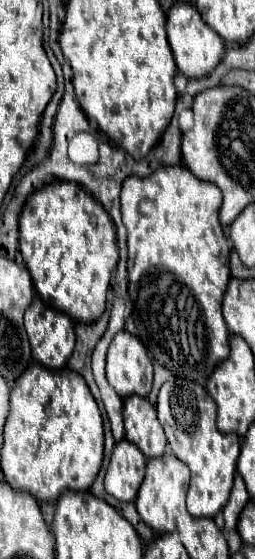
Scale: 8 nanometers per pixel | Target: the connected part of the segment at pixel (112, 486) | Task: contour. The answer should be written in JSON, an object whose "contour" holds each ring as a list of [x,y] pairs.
{"contour":[[[125,439],[117,443],[105,475],[107,493],[123,503],[135,501],[137,489],[145,475],[145,465],[147,459],[141,455],[141,451],[137,451],[137,447],[133,447],[133,443]]]}

